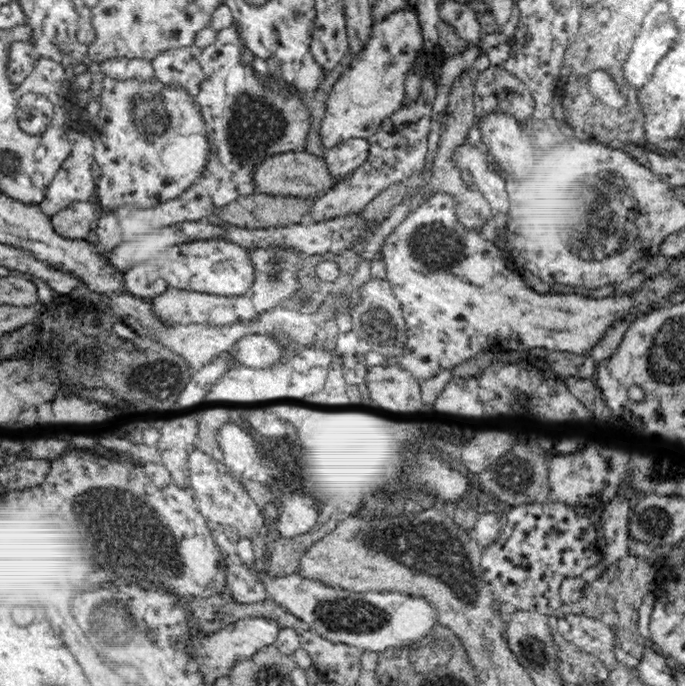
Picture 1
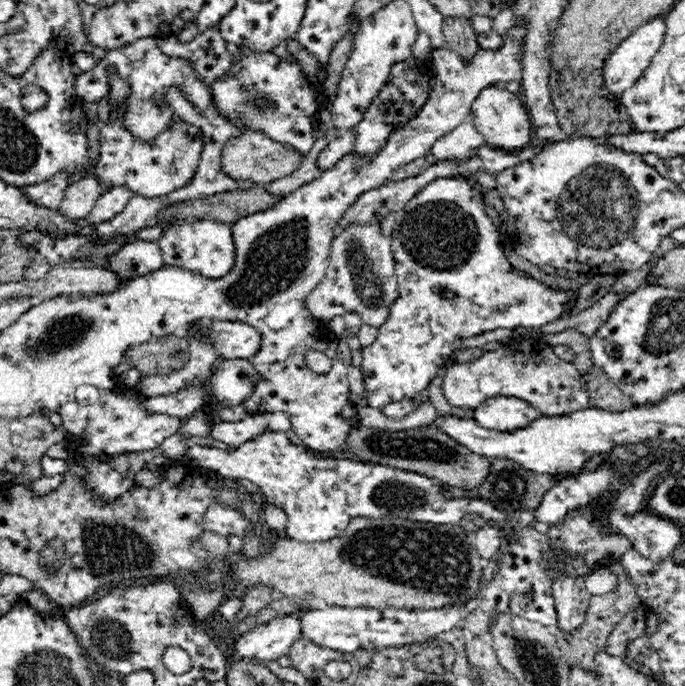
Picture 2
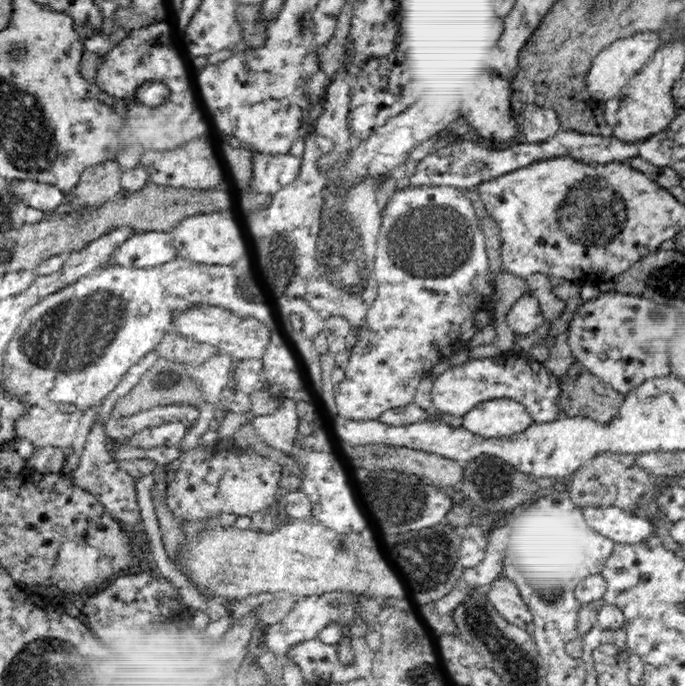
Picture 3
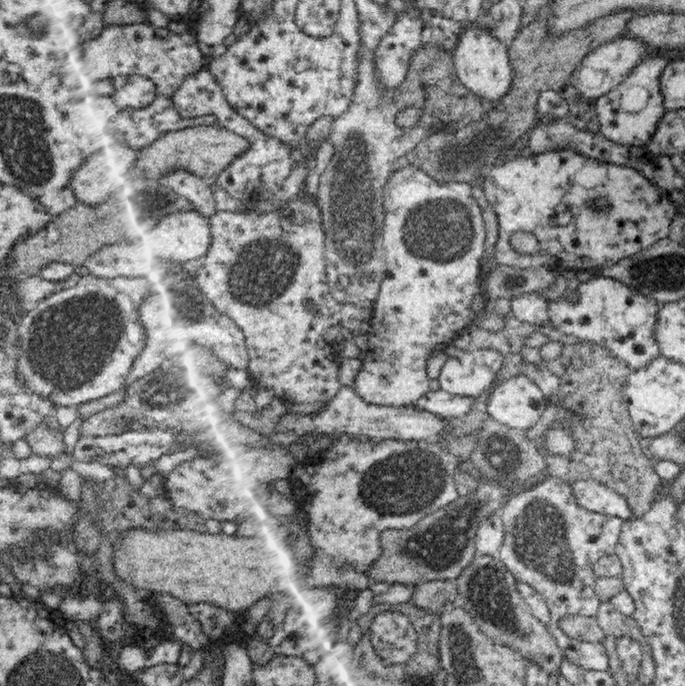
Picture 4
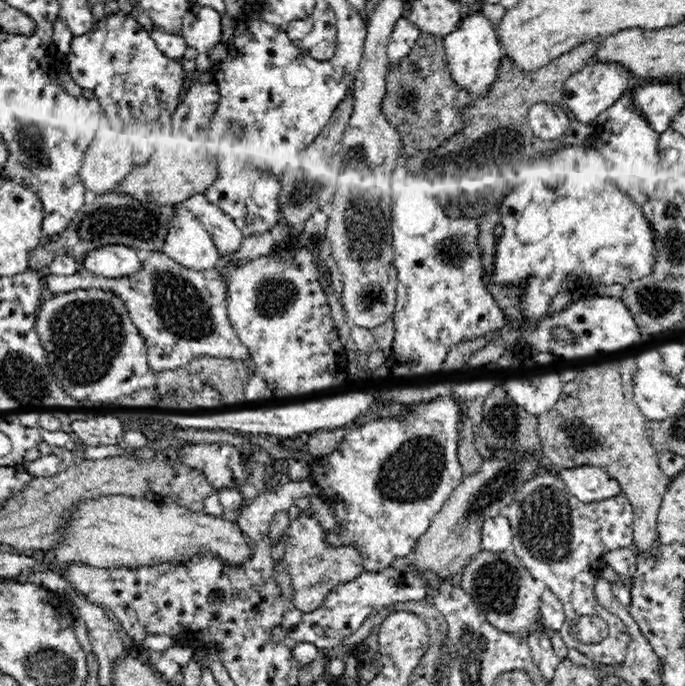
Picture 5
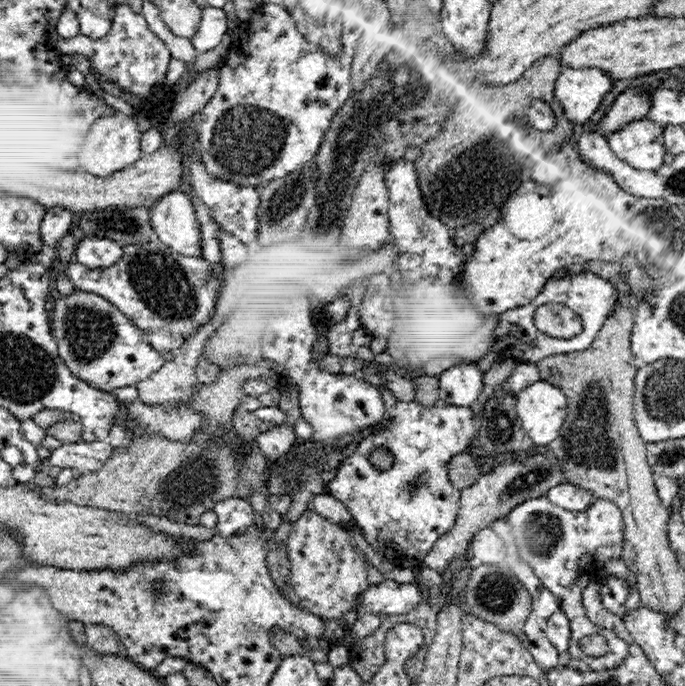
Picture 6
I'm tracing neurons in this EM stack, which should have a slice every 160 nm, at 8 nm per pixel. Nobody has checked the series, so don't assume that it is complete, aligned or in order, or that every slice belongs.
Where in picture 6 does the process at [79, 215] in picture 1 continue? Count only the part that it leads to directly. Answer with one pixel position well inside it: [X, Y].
[115, 142]

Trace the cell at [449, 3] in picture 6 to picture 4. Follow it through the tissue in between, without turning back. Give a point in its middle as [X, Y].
[482, 62]

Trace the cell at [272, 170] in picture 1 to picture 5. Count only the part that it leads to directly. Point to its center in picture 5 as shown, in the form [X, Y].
[176, 171]

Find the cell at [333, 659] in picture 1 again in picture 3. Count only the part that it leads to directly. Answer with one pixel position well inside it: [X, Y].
[319, 663]

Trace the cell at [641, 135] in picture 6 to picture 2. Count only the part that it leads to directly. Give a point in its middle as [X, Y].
[671, 92]

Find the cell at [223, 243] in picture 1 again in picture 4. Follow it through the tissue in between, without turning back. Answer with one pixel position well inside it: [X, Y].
[185, 236]

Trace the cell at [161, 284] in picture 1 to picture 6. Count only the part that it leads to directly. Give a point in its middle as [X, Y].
[94, 254]

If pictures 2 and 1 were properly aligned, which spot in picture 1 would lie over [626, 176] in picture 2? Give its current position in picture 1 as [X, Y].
[625, 186]

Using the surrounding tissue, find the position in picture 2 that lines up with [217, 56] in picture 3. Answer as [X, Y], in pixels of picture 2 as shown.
[235, 49]

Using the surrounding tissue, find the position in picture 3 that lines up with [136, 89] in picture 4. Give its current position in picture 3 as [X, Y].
[157, 90]

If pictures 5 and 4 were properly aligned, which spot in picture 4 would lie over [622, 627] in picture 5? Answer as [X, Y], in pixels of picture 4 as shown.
[613, 629]

